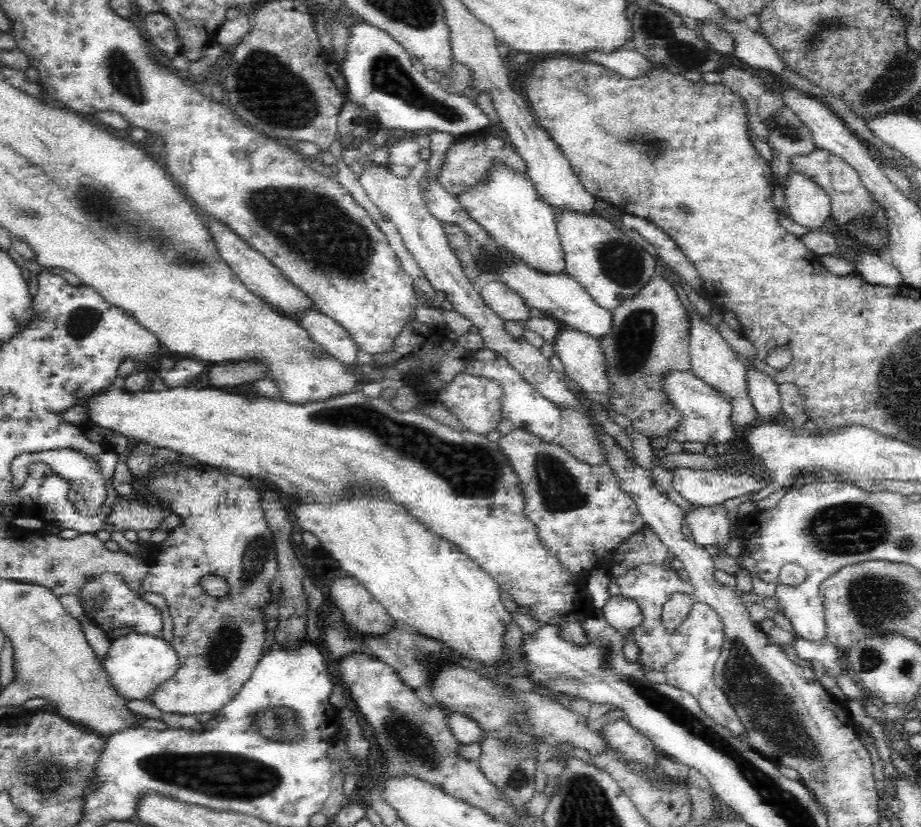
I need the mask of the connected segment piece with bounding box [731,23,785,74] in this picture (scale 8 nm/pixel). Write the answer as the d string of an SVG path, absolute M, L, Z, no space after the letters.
M732 23L731 32L735 33L739 41L734 52L736 57L754 68L780 74L785 65L766 37L754 32L744 23Z

